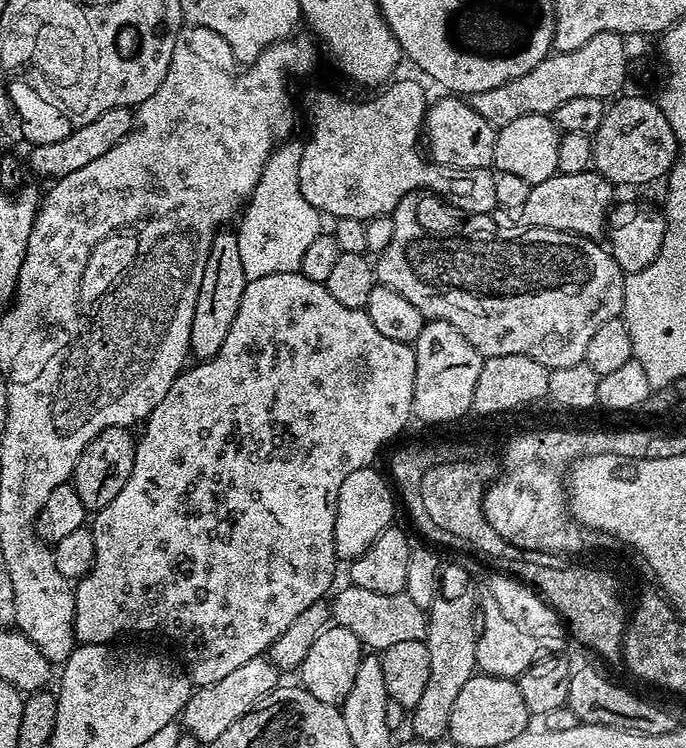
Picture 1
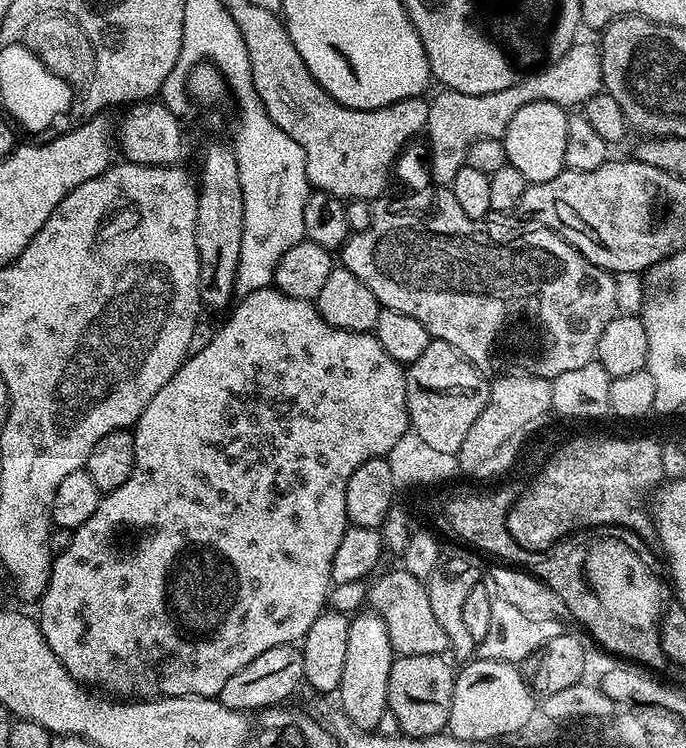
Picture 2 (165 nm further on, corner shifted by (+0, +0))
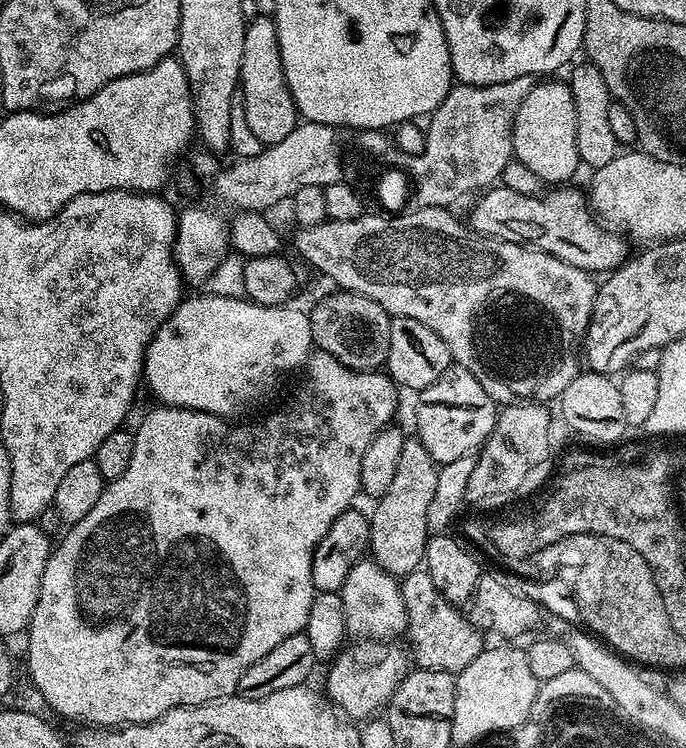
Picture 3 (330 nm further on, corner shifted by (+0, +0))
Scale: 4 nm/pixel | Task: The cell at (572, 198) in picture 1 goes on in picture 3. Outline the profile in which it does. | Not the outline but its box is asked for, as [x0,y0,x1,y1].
[470,186,629,273]

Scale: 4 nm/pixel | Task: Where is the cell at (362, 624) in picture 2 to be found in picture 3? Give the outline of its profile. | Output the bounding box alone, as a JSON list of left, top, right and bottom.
[339,559,408,642]

